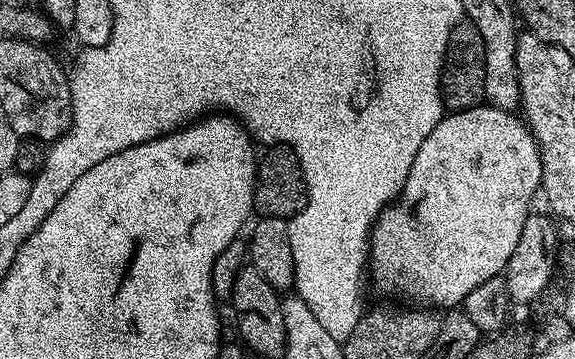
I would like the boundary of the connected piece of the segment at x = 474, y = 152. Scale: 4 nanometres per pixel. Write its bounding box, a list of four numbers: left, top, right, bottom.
[369,106,543,308]

